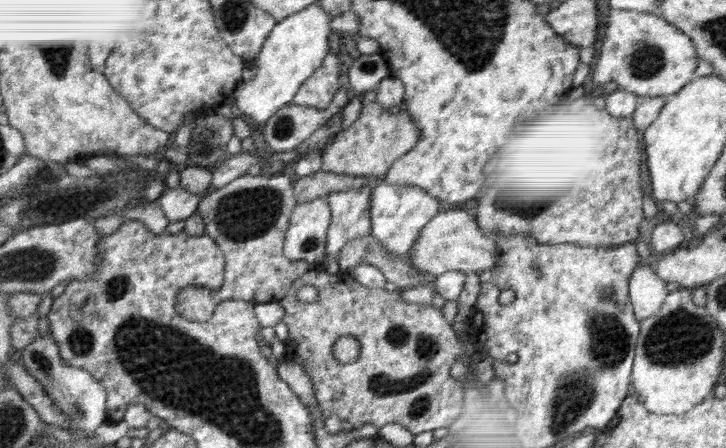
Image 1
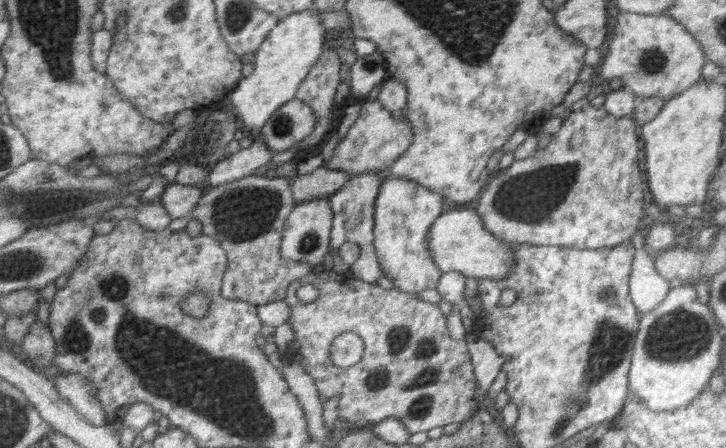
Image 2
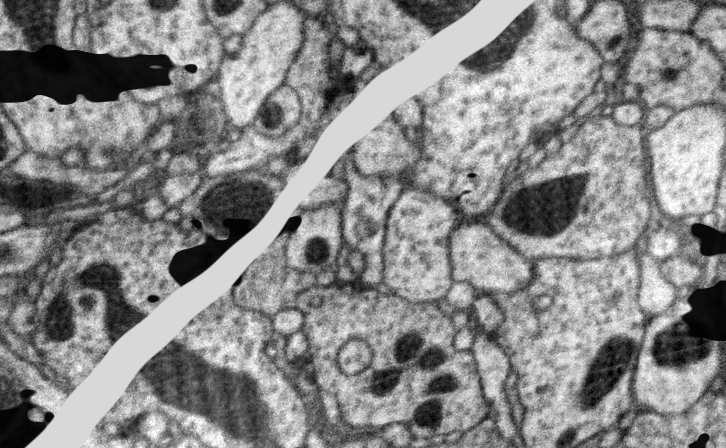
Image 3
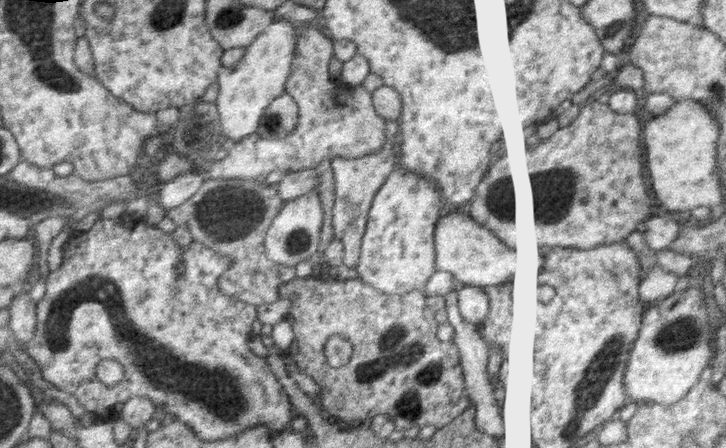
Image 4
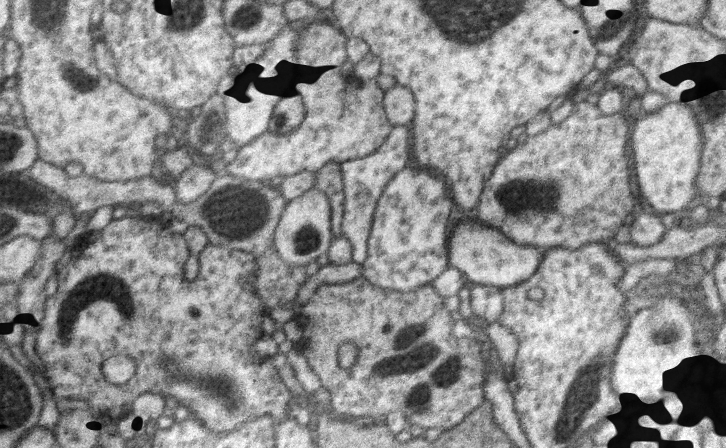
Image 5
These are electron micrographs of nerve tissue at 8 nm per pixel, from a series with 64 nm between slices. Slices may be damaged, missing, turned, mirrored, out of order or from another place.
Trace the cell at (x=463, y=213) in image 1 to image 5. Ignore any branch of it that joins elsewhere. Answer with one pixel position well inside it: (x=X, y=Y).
(x=487, y=258)

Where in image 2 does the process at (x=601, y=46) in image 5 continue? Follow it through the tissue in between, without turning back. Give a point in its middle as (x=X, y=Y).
(x=583, y=16)

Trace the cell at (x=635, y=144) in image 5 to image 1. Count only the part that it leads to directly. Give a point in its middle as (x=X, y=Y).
(x=683, y=145)

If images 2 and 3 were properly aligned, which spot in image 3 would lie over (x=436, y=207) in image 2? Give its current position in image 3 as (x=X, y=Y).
(x=448, y=220)

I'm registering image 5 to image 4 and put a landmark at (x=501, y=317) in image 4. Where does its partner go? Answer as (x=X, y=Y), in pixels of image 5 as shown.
(x=512, y=316)

